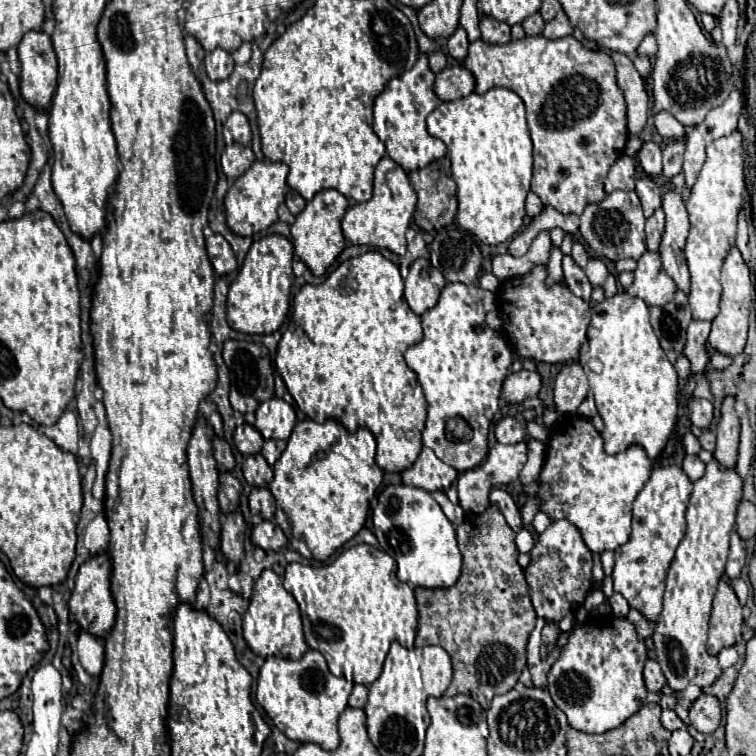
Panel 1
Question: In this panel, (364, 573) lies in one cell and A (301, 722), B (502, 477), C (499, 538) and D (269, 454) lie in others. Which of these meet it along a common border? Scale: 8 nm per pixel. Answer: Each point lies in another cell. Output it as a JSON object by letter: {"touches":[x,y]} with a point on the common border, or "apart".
{"A":{"touches":[328,667]},"B":"apart","C":{"touches":[417,616]},"D":"apart"}

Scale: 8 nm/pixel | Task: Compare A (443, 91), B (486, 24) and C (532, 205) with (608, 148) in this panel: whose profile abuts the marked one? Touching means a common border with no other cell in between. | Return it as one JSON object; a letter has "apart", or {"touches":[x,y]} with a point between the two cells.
{"A":{"touches":[472,74]},"B":{"touches":[494,43]},"C":{"touches":[538,196]}}

